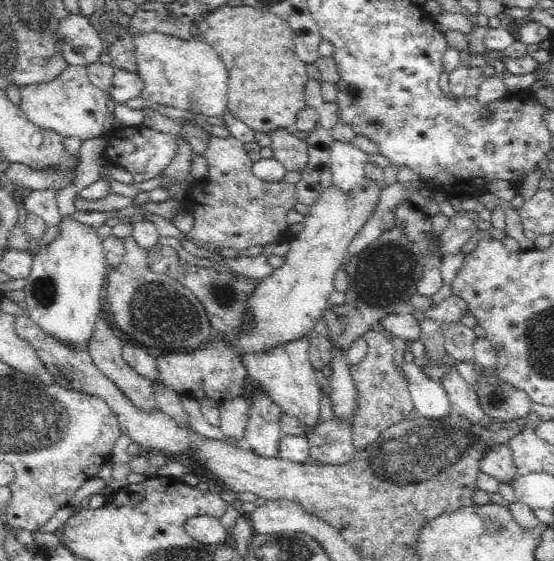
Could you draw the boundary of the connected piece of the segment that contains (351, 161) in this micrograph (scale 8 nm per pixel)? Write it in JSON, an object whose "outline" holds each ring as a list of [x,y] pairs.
{"outline":[[[331,141],[332,187],[340,188],[348,194],[365,177],[368,163],[376,163],[379,167],[391,166],[391,162],[380,154],[370,155],[356,148],[351,142]]]}

